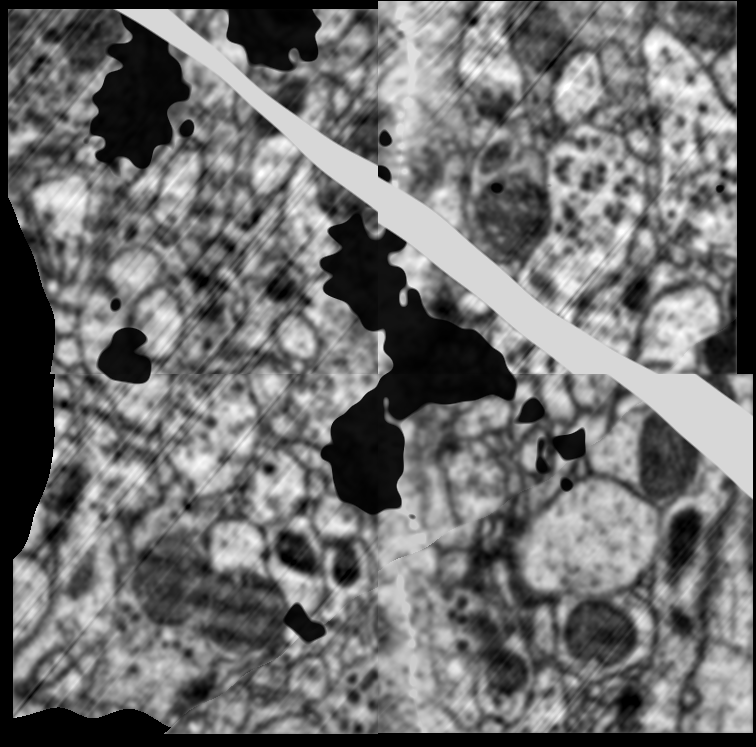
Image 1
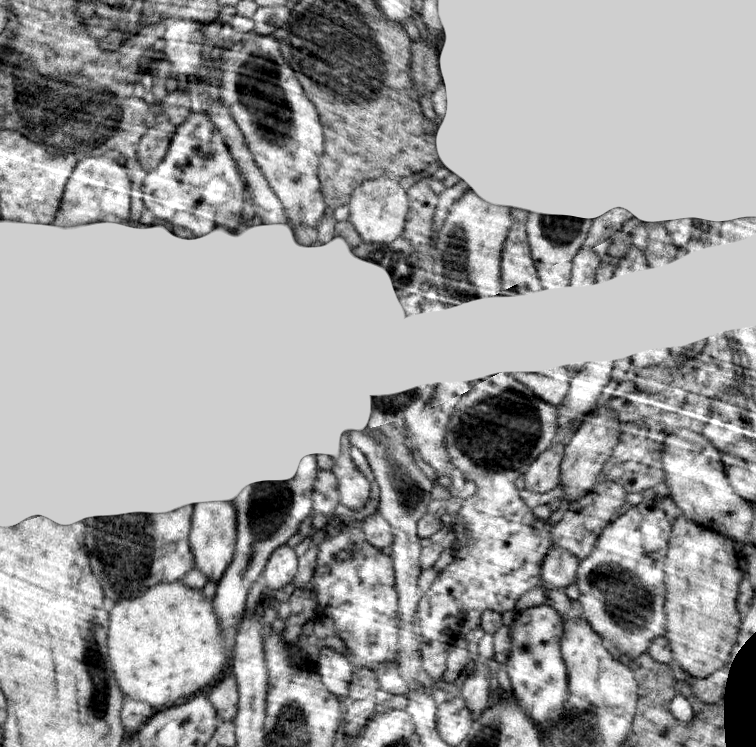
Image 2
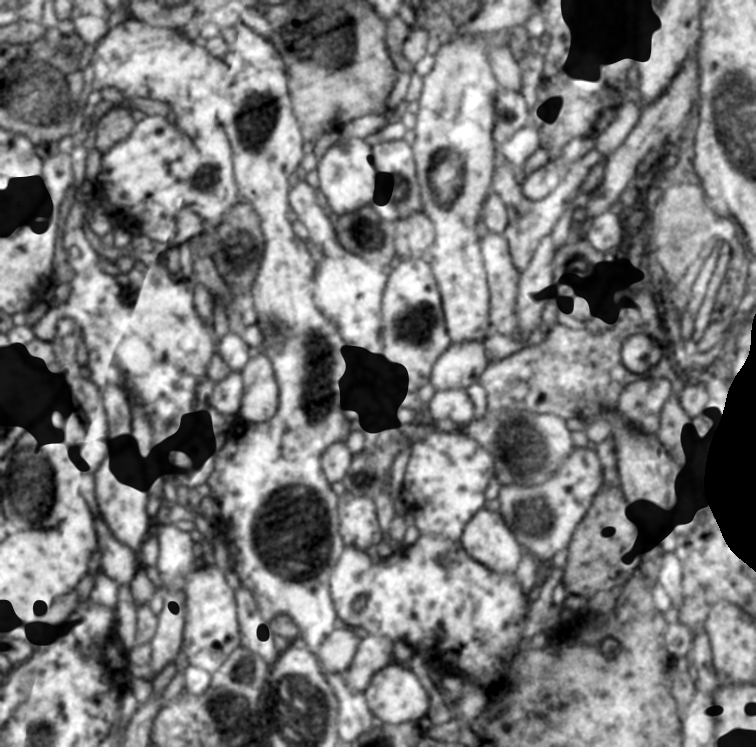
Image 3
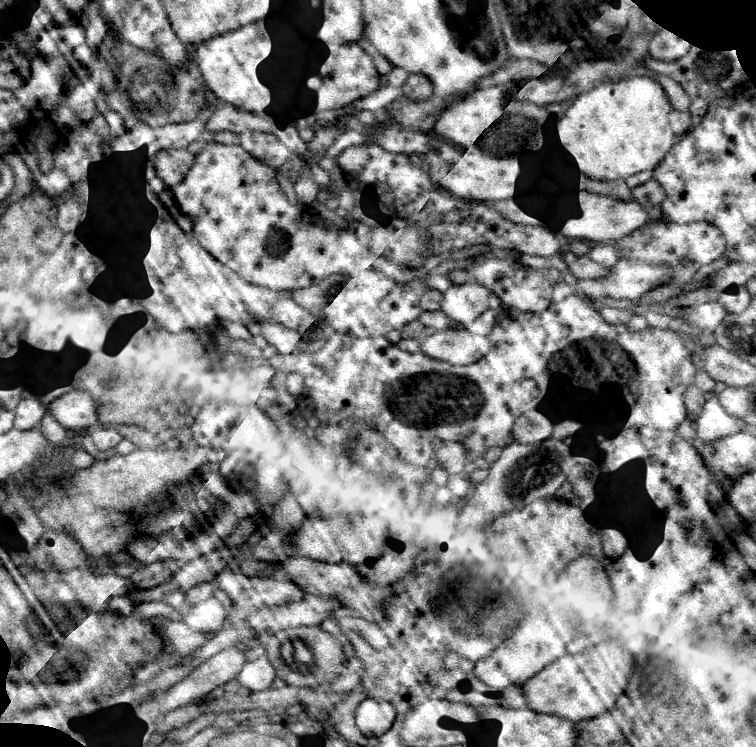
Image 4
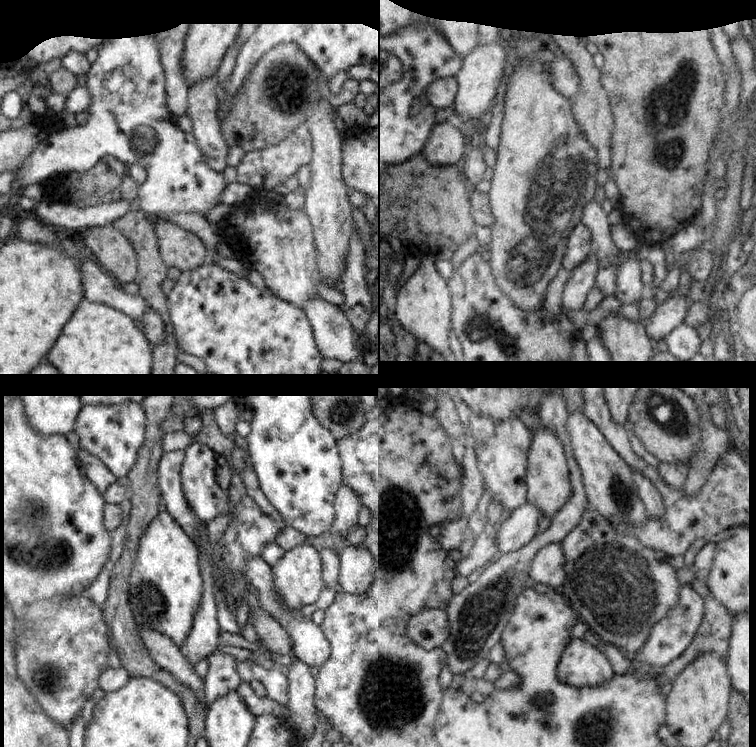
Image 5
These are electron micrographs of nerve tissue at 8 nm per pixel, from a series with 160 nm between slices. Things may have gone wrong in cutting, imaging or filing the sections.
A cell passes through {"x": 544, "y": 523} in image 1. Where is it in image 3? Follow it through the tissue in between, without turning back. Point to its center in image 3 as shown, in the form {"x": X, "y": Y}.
{"x": 34, "y": 588}

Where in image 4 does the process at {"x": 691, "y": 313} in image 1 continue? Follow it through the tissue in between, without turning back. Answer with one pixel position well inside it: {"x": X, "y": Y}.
{"x": 428, "y": 16}

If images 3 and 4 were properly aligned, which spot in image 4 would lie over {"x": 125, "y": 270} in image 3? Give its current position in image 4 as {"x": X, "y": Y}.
{"x": 323, "y": 185}

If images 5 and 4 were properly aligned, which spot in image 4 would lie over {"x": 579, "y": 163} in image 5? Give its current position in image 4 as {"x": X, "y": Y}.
{"x": 108, "y": 544}

